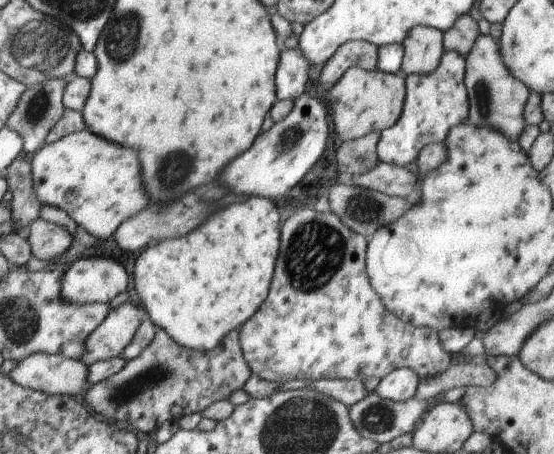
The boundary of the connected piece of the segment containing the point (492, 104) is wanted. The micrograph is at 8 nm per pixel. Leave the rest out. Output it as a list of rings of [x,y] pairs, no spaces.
[[[489,33],[477,35],[473,49],[466,56],[465,82],[470,99],[467,120],[477,127],[495,127],[507,139],[518,141],[526,126],[523,121],[523,109],[525,109],[530,91],[519,79],[511,77],[507,67],[503,65],[505,63],[501,63],[501,55],[493,37]]]

